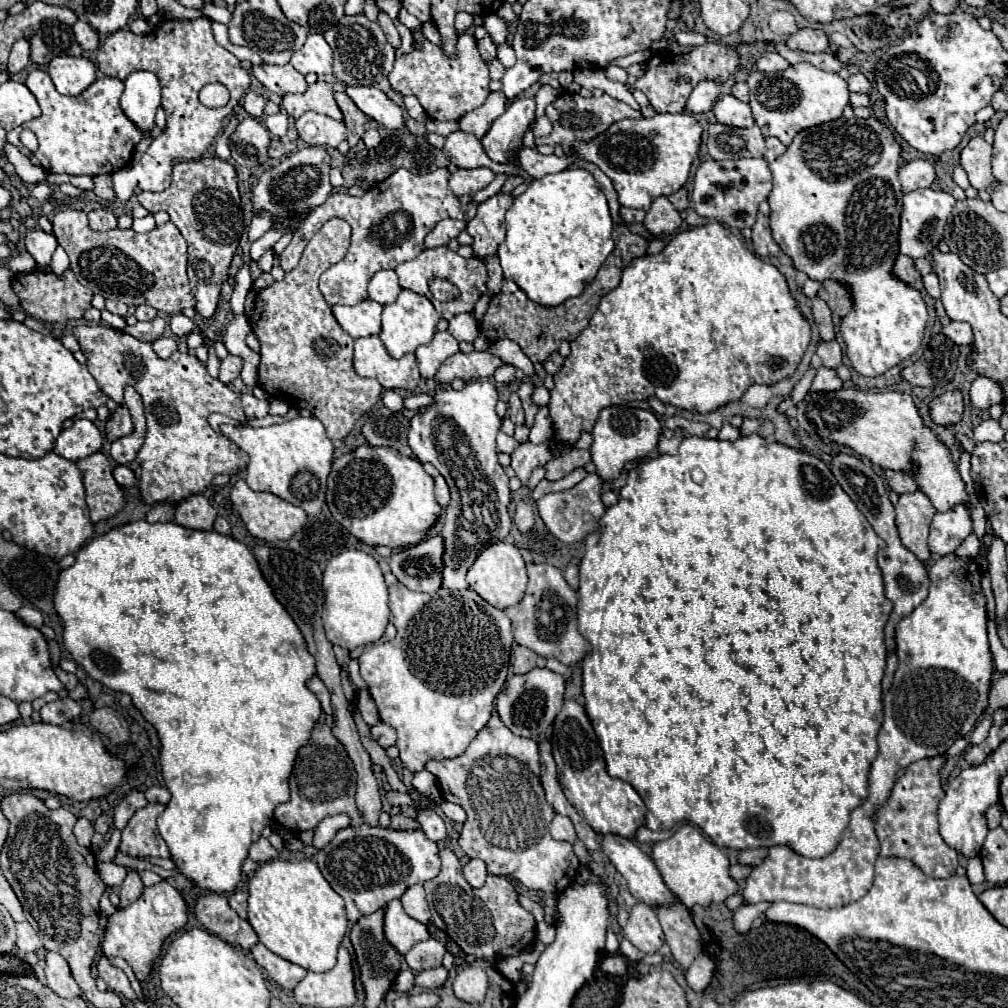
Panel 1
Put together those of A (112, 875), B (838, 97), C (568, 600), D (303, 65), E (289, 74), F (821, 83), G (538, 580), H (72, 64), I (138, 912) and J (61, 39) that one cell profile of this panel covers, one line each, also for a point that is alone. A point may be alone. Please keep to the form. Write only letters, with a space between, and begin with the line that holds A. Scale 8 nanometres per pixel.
A
B F
C G
D
E
H
I
J

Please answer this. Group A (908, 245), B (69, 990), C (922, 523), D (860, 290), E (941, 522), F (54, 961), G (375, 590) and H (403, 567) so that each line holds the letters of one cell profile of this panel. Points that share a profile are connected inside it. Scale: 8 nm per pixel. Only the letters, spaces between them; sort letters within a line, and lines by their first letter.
A
B F
C
D
E
G
H

